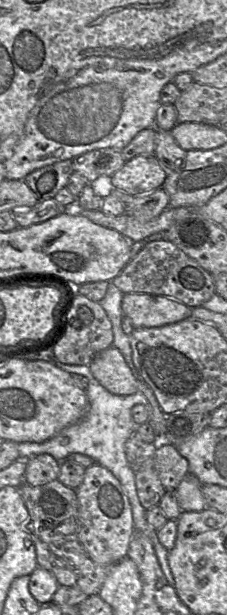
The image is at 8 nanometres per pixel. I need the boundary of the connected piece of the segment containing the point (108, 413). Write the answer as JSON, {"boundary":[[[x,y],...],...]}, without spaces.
{"boundary":[[[56,360],[53,365],[70,374],[78,374],[88,379],[88,387],[85,392],[88,397],[88,409],[81,420],[77,423],[64,428],[55,437],[42,442],[23,442],[18,444],[20,459],[33,458],[40,454],[49,454],[57,461],[62,462],[67,459],[70,454],[79,453],[90,457],[95,464],[99,464],[113,473],[119,480],[124,493],[127,495],[133,514],[134,531],[140,531],[145,534],[152,542],[157,559],[161,569],[171,587],[175,587],[175,580],[168,562],[169,551],[159,542],[157,530],[155,530],[147,521],[146,511],[141,505],[136,488],[136,473],[128,464],[125,453],[125,442],[130,435],[137,430],[138,425],[132,418],[132,408],[135,405],[148,406],[148,400],[142,392],[132,395],[120,396],[107,391],[94,378],[89,366],[87,365],[68,365]]]}

